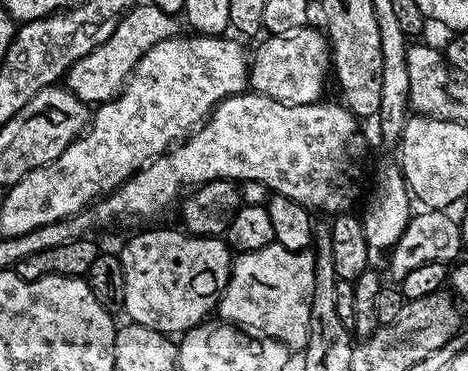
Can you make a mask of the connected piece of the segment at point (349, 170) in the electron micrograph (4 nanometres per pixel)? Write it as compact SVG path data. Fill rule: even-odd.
M244 91L222 100L205 123L174 147L156 156L146 168L131 176L120 188L102 197L94 205L95 220L111 224L114 220L151 220L159 216L181 196L179 184L198 186L211 180L259 180L274 195L284 196L307 209L330 214L343 214L355 204L363 192L363 163L367 160L367 144L359 133L360 121L342 103L286 104L259 92Z

